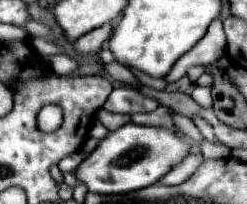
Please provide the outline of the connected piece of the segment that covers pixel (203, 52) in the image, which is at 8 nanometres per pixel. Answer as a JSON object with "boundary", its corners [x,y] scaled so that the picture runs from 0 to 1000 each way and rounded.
{"boundary":[[[862,98],[838,137],[838,167],[757,265],[741,265],[709,304],[709,324],[684,343],[684,363],[668,373],[676,402],[709,402],[733,373],[749,373],[773,324],[879,304],[911,265],[911,245],[919,245],[919,206],[911,206],[911,157],[895,127],[895,98]]]}

